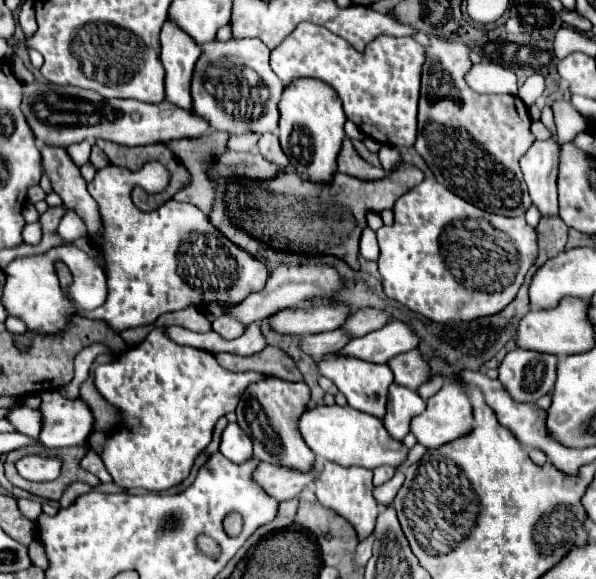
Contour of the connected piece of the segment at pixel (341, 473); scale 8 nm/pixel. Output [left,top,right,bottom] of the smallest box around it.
[314,462,378,542]

